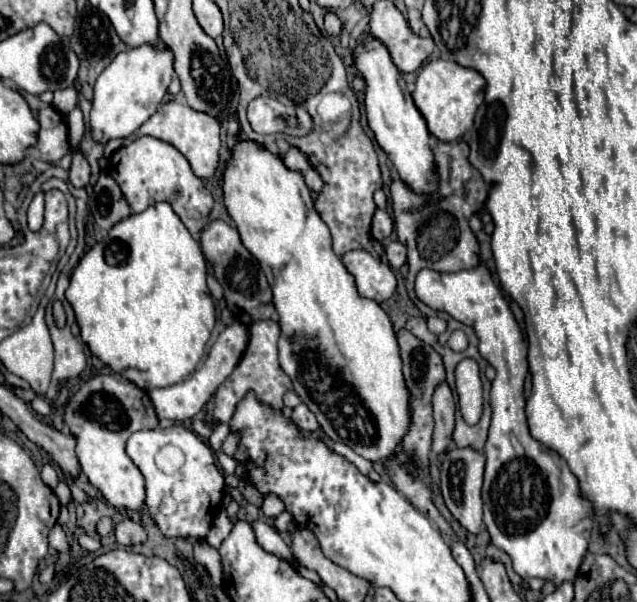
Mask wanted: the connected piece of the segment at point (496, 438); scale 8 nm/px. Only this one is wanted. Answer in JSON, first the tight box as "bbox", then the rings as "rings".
{"bbox":[416,262,592,586],"rings":[[[480,262],[476,268],[454,274],[422,270],[416,276],[416,296],[430,308],[444,310],[462,324],[472,326],[480,342],[480,356],[496,370],[490,390],[492,422],[484,446],[486,472],[482,488],[484,524],[492,544],[510,556],[514,572],[524,580],[542,578],[556,586],[564,580],[574,582],[588,552],[592,506],[588,500],[580,498],[578,482],[565,460],[546,450],[528,432],[524,414],[524,378],[528,372],[526,344],[508,302],[492,280],[490,268]]]}

